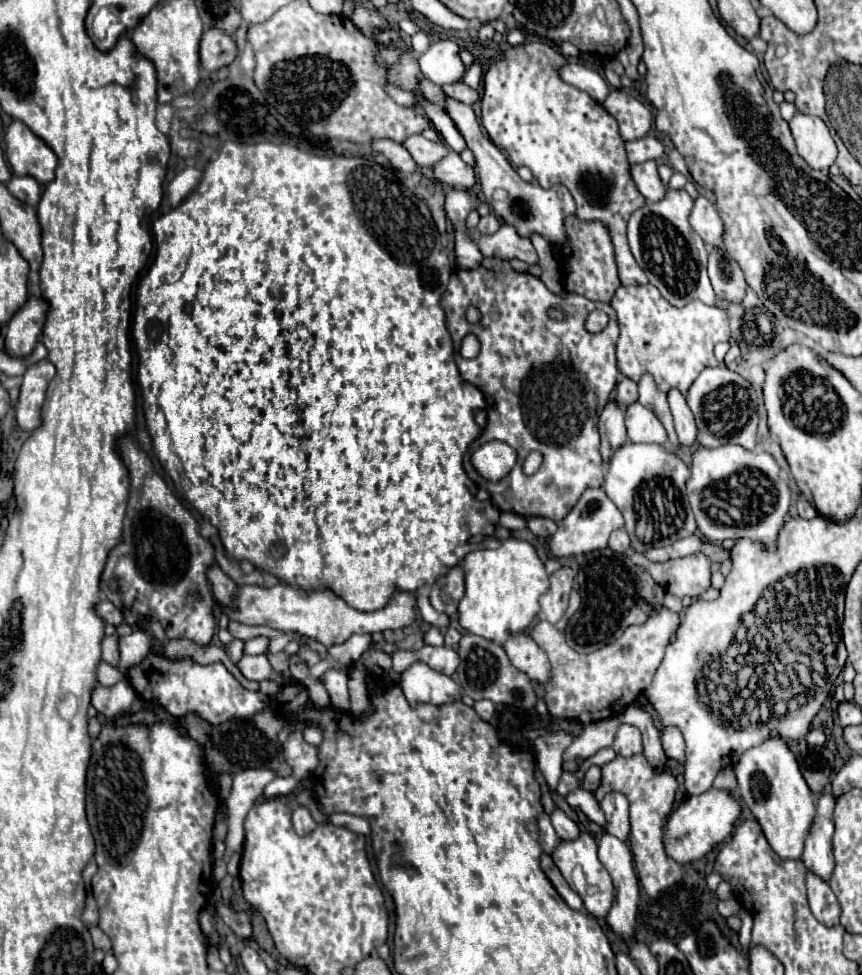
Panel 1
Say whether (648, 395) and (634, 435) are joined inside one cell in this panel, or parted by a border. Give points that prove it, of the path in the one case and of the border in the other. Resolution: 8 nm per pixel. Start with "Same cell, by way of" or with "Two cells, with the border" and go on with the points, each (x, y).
Two cells, with the border (638, 402), (642, 403), (645, 407), (647, 407), (647, 409), (650, 409), (657, 416), (657, 419), (661, 421), (668, 435), (667, 445)

